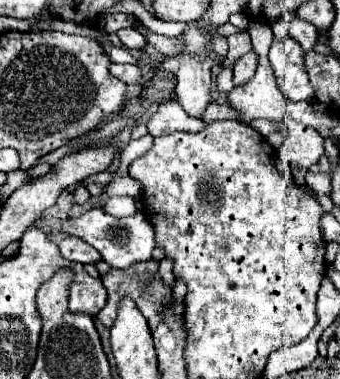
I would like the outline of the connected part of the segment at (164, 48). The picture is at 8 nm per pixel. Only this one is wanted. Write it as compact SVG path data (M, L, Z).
M136 22L134 26L142 30L142 34L148 38L148 42L152 42L152 44L154 44L154 48L156 48L160 54L172 56L172 54L176 54L176 52L182 48L182 42L180 42L180 38L166 38L166 36L152 34L152 32L150 32L148 28L144 28L140 22Z

